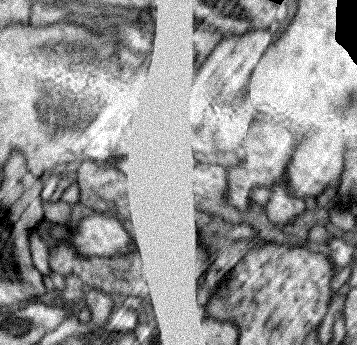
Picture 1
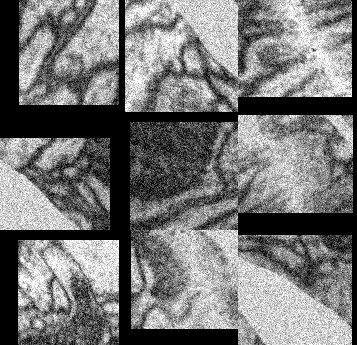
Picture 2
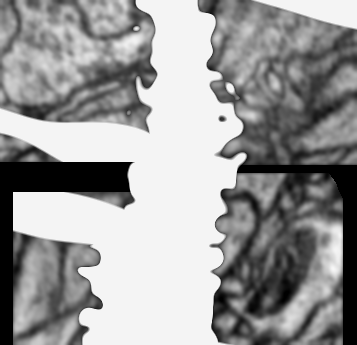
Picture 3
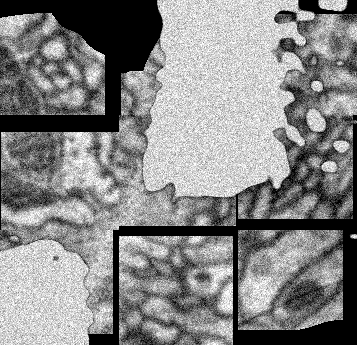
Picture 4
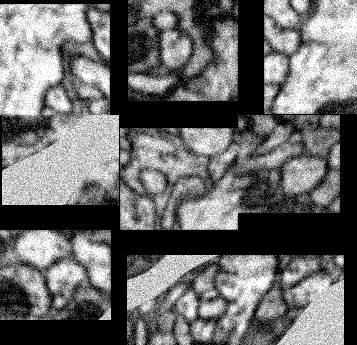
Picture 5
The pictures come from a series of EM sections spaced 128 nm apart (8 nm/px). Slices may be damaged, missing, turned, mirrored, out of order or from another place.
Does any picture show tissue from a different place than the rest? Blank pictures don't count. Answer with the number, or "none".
5

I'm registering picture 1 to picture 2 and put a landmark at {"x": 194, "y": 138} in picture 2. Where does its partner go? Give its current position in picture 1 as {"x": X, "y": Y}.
{"x": 12, "y": 229}

